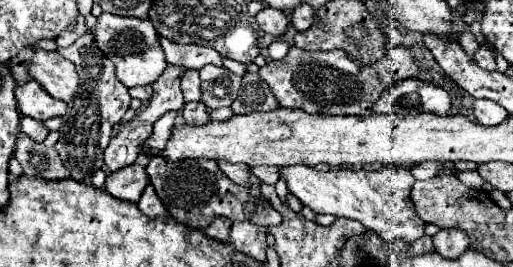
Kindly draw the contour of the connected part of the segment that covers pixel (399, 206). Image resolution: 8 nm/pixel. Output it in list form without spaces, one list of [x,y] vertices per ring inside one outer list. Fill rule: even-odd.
[[[288,166],[280,176],[288,182],[288,190],[316,214],[332,214],[338,218],[358,220],[362,226],[374,230],[388,242],[414,242],[424,234],[426,224],[418,218],[414,204],[410,200],[414,176],[404,166],[388,166],[378,172],[364,172],[352,168],[318,172],[310,166]],[[370,190],[372,194],[366,194]]]

